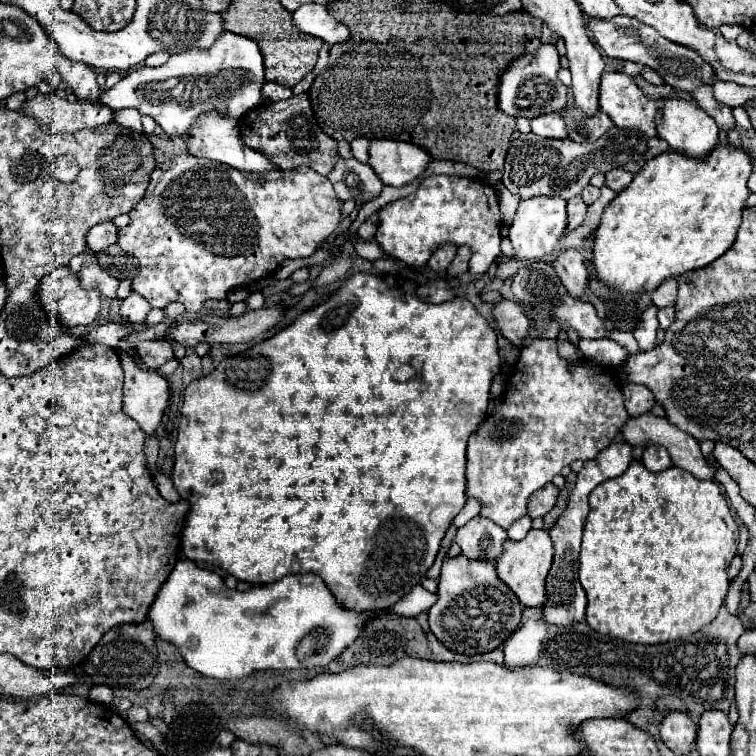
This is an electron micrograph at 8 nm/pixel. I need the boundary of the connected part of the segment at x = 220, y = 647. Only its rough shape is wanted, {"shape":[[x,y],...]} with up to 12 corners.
{"shape":[[176,562],[148,618],[202,676],[334,662],[376,612],[318,574]]}

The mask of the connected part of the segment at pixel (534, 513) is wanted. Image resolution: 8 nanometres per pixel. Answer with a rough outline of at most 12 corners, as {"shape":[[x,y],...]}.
{"shape":[[554,484],[532,492],[528,500],[530,518],[552,510],[558,488]]}

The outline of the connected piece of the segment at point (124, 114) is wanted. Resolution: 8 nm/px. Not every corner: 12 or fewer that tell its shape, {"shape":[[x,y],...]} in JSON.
{"shape":[[118,110],[114,120],[134,132],[144,132],[136,110]]}

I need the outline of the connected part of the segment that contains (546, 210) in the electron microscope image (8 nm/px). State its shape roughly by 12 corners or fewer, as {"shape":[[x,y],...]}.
{"shape":[[560,196],[520,200],[510,226],[516,260],[552,254],[566,230]]}

